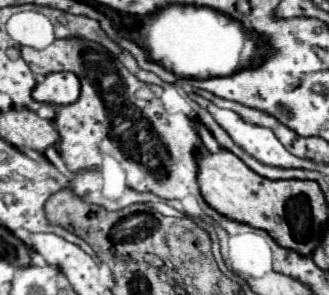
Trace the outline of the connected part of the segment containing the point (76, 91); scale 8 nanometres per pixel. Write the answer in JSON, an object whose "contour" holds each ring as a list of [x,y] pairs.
{"contour":[[[52,73],[32,91],[34,101],[48,105],[70,105],[80,97],[80,81],[74,73]]]}

